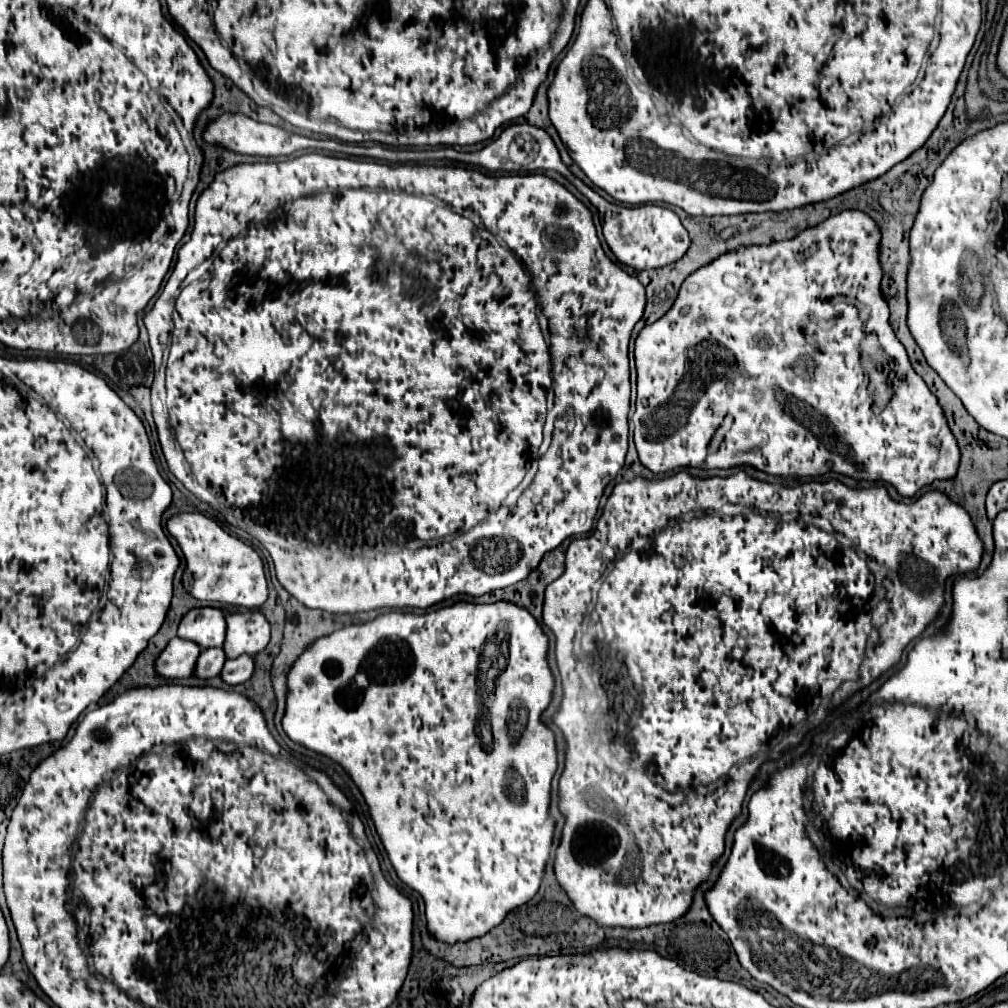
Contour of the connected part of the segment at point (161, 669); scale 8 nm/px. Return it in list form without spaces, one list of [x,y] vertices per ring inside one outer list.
[[[171,639],[155,661],[155,673],[163,679],[187,679],[193,675],[201,649],[183,639]]]

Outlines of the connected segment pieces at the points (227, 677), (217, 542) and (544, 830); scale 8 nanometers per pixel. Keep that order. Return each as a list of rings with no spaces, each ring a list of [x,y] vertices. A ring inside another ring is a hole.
[[[241,655],[237,659],[227,659],[221,671],[221,679],[227,685],[239,685],[245,683],[253,675],[253,657]]]
[[[179,513],[167,521],[167,529],[183,549],[187,561],[183,571],[183,587],[191,597],[247,609],[259,609],[267,601],[263,561],[249,545],[225,533],[215,521],[201,513]]]
[[[505,599],[495,603],[459,601],[423,615],[389,611],[365,623],[345,625],[331,635],[319,637],[311,645],[307,645],[303,655],[295,659],[287,673],[285,715],[281,719],[283,731],[291,741],[339,763],[353,779],[353,783],[365,797],[377,833],[397,877],[407,887],[421,893],[427,909],[427,931],[429,935],[433,935],[433,939],[441,943],[455,945],[487,935],[491,929],[499,927],[513,909],[531,901],[541,887],[555,833],[555,821],[549,817],[549,803],[551,779],[557,771],[555,733],[543,723],[543,711],[551,705],[555,689],[555,677],[547,661],[547,651],[549,637],[543,633],[537,619],[527,611],[527,607]],[[499,627],[511,627],[511,633],[503,639],[497,639]]]

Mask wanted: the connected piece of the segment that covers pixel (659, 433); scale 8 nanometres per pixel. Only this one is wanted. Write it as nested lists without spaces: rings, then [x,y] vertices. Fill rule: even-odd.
[[[845,209],[833,217],[827,217],[825,221],[813,225],[813,227],[807,227],[803,229],[799,235],[795,235],[793,239],[787,239],[787,241],[773,241],[769,245],[747,245],[747,247],[737,247],[733,251],[727,251],[723,255],[719,255],[717,259],[713,259],[711,263],[699,267],[695,271],[695,279],[685,279],[681,289],[679,289],[679,295],[677,299],[673,301],[671,309],[659,317],[655,323],[647,325],[645,329],[639,331],[637,339],[635,339],[635,364],[637,369],[637,403],[635,403],[635,415],[633,415],[633,441],[635,441],[635,447],[637,447],[637,453],[639,453],[639,461],[643,463],[643,467],[647,467],[649,471],[653,473],[667,473],[667,471],[673,471],[677,467],[697,467],[697,469],[731,469],[731,467],[741,467],[741,465],[751,465],[753,469],[757,471],[763,471],[763,473],[769,473],[773,477],[781,477],[781,479],[789,479],[789,477],[817,477],[817,475],[825,475],[825,473],[839,473],[839,475],[847,475],[847,477],[853,477],[857,481],[871,481],[871,483],[877,483],[877,481],[883,481],[891,487],[897,489],[897,493],[901,497],[913,497],[921,487],[925,485],[931,485],[933,481],[937,479],[953,479],[957,475],[957,469],[959,469],[959,459],[961,459],[961,453],[959,453],[959,445],[957,445],[957,439],[955,435],[951,433],[949,425],[947,425],[947,417],[937,401],[937,397],[929,391],[929,387],[925,385],[925,381],[913,371],[911,367],[911,361],[907,357],[907,351],[905,347],[901,345],[901,341],[895,337],[891,325],[889,325],[889,305],[887,305],[887,299],[883,297],[881,293],[881,277],[883,277],[883,267],[881,267],[881,261],[879,261],[879,249],[881,249],[881,229],[877,225],[875,219],[871,219],[867,213],[863,211],[857,211],[857,209]],[[867,337],[877,337],[881,349],[885,351],[885,359],[889,361],[887,365],[887,375],[889,379],[895,383],[895,389],[893,389],[893,397],[889,399],[889,403],[879,411],[875,413],[873,411],[873,393],[871,393],[871,381],[867,377],[867,371],[863,369],[861,365],[861,357],[863,357],[863,341]]]

